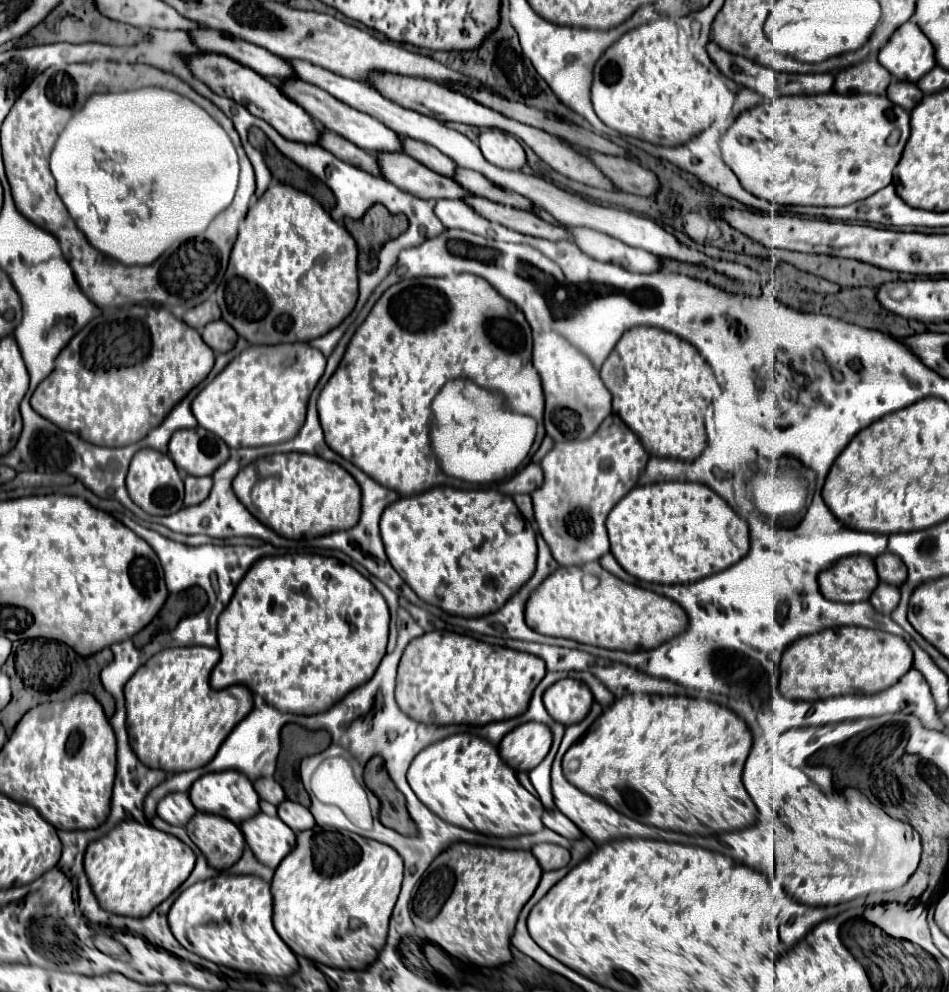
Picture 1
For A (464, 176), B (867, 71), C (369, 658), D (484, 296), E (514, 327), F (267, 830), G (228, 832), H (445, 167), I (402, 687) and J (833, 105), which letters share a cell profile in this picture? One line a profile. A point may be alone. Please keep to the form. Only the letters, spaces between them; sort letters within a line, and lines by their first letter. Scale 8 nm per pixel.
A
B
C
D E
F
G
H
I
J

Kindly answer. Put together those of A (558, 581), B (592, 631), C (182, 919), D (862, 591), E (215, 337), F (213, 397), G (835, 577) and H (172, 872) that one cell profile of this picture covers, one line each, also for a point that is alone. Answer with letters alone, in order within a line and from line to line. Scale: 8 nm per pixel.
A B
C
D G
E
F
H

